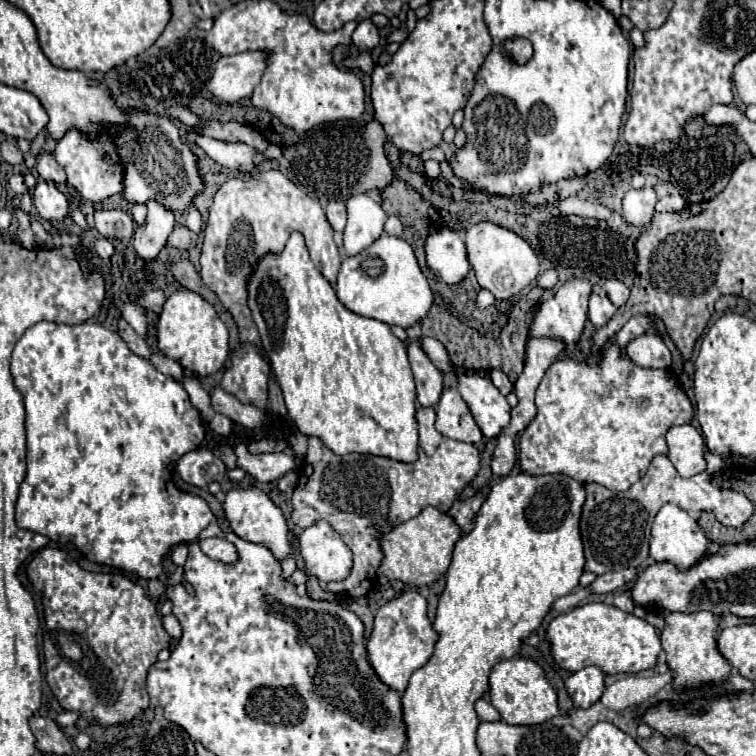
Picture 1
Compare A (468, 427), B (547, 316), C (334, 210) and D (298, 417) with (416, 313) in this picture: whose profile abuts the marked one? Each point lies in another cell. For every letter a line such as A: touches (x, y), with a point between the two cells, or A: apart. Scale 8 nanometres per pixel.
A: apart
B: apart
C: apart
D: touches (358, 313)

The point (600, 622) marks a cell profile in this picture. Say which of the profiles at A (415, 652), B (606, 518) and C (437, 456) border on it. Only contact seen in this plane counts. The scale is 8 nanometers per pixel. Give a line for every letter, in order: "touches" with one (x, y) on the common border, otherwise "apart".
A: apart
B: apart
C: apart

